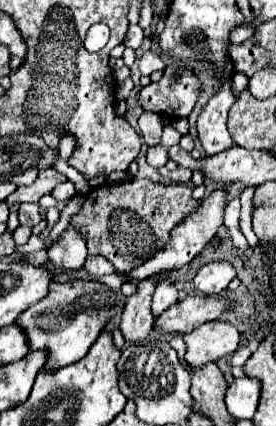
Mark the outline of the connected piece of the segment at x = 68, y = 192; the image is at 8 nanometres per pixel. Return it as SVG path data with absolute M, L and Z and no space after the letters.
M68 179L68 181L60 183L60 185L52 191L52 195L54 195L56 199L72 199L72 197L76 195L76 187L74 187L74 183Z

